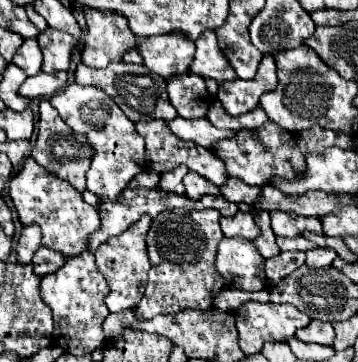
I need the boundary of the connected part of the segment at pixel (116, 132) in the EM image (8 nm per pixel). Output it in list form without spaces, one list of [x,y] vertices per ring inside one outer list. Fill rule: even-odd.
[[[68,84],[64,90],[56,92],[50,98],[50,104],[58,110],[60,118],[78,134],[84,134],[88,144],[94,148],[94,156],[90,160],[88,190],[100,198],[116,200],[122,190],[140,174],[146,166],[144,160],[144,138],[136,132],[136,126],[124,116],[124,112],[116,106],[116,102],[94,86]]]

